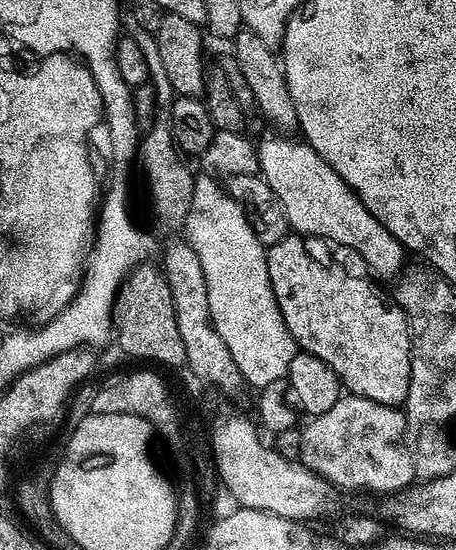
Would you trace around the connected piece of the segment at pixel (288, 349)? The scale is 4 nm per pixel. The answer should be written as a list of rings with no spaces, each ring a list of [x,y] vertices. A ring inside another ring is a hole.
[[[202,174],[194,182],[190,212],[184,221],[185,227],[185,243],[190,244],[192,250],[196,250],[196,258],[200,258],[200,266],[204,270],[204,282],[208,282],[208,306],[212,310],[212,322],[231,351],[232,362],[236,362],[243,381],[247,385],[251,384],[254,390],[260,390],[268,386],[268,382],[286,380],[288,366],[292,366],[292,358],[300,349],[288,326],[284,326],[284,318],[280,314],[272,282],[268,278],[267,245],[262,244],[254,233],[246,211],[231,198],[215,177]]]

